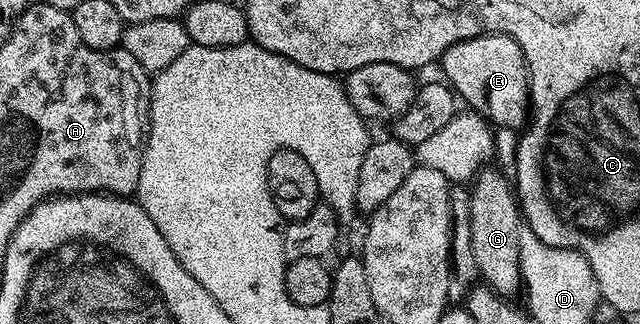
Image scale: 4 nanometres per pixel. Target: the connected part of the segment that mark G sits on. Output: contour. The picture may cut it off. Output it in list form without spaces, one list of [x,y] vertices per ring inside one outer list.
[[[483,169],[474,176],[470,191],[470,224],[472,225],[472,253],[476,257],[478,274],[487,286],[500,295],[514,297],[523,290],[520,269],[520,233],[524,229],[522,212],[518,206],[511,180],[498,171]]]

